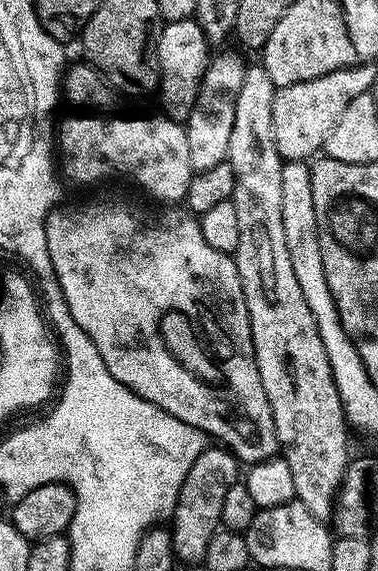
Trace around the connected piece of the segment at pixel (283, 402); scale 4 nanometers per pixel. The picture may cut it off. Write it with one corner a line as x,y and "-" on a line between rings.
262,63
247,64
245,78
241,82
241,94
237,94
237,110
233,114
233,135
229,137
226,163
233,166
235,189
231,200
237,210
239,237
233,253
237,274
245,294
245,306
251,319
253,350
257,358
257,370
261,374
261,386
269,398
269,410
273,410
273,426
279,439
281,458
289,462
293,477
295,499
301,501
313,514
313,518
330,521
335,496
343,481
349,463
347,456
347,432
349,425
343,412
343,403
337,394
333,370
329,366
329,354
325,354
325,342
317,330
313,310
301,294
301,286
293,275
289,263
289,249
285,246
285,226
281,222
281,170
285,163
273,138
273,98
276,94
273,78

